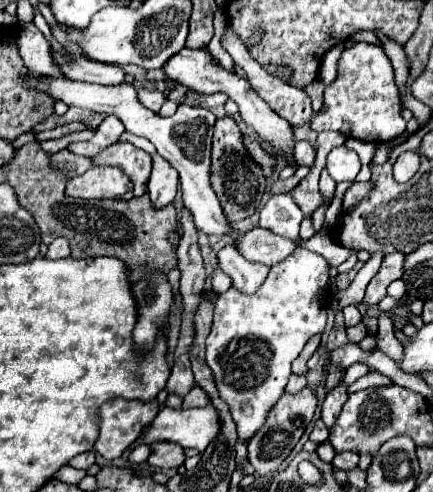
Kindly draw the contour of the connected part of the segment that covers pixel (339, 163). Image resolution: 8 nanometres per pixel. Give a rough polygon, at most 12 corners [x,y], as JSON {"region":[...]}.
{"region":[[346,147],[328,155],[326,169],[336,183],[354,181],[360,159]]}

